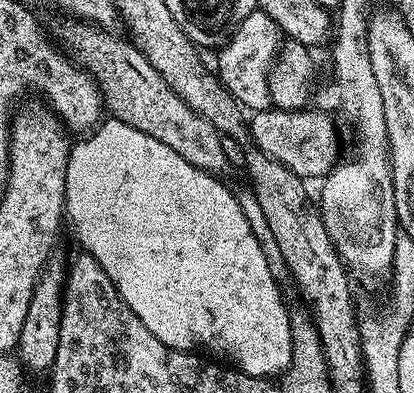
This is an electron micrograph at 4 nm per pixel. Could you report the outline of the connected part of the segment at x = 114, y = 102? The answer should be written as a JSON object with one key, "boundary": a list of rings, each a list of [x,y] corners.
{"boundary":[[[72,16],[66,17],[64,20],[66,22],[58,28],[57,35],[55,34],[56,41],[72,55],[77,65],[82,66],[96,80],[97,87],[101,90],[104,109],[112,117],[119,119],[123,124],[131,124],[131,128],[139,128],[139,132],[147,132],[147,136],[155,136],[155,140],[159,140],[159,144],[167,144],[167,148],[179,152],[179,156],[183,156],[183,160],[187,160],[187,164],[191,164],[203,172],[214,176],[225,176],[225,173],[230,173],[231,167],[221,143],[223,135],[211,124],[211,120],[199,116],[199,112],[192,110],[169,87],[167,80],[163,80],[163,76],[159,76],[159,72],[155,72],[155,68],[139,47],[132,41],[124,42],[123,39],[116,38],[108,29],[82,22]]]}

